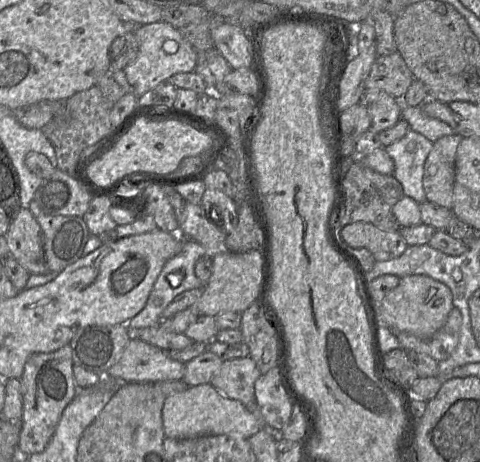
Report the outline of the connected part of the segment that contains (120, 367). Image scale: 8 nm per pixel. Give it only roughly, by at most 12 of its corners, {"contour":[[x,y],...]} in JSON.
{"contour":[[130,339],[107,374],[121,382],[182,380],[185,364]]}

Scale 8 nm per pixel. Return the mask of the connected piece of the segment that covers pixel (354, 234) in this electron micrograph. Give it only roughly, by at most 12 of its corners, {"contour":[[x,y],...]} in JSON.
{"contour":[[371,223],[345,226],[343,240],[367,248],[375,261],[401,256],[408,247],[399,231]]}

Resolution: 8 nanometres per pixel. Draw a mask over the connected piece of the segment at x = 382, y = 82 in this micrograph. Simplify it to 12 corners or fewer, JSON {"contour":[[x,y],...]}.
{"contour":[[396,51],[375,59],[365,89],[401,100],[414,77]]}

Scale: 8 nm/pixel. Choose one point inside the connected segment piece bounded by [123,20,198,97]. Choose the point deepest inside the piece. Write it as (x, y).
(163, 51)

